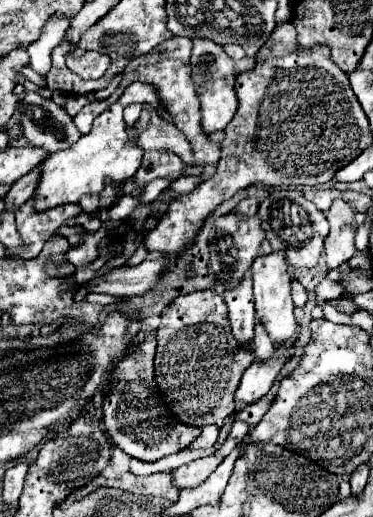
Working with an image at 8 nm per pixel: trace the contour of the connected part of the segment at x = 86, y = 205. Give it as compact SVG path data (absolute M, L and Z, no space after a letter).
M99 196L81 198L81 200L79 200L79 206L83 208L83 212L89 212L89 214L95 214L95 212L101 210L101 206L99 206Z

